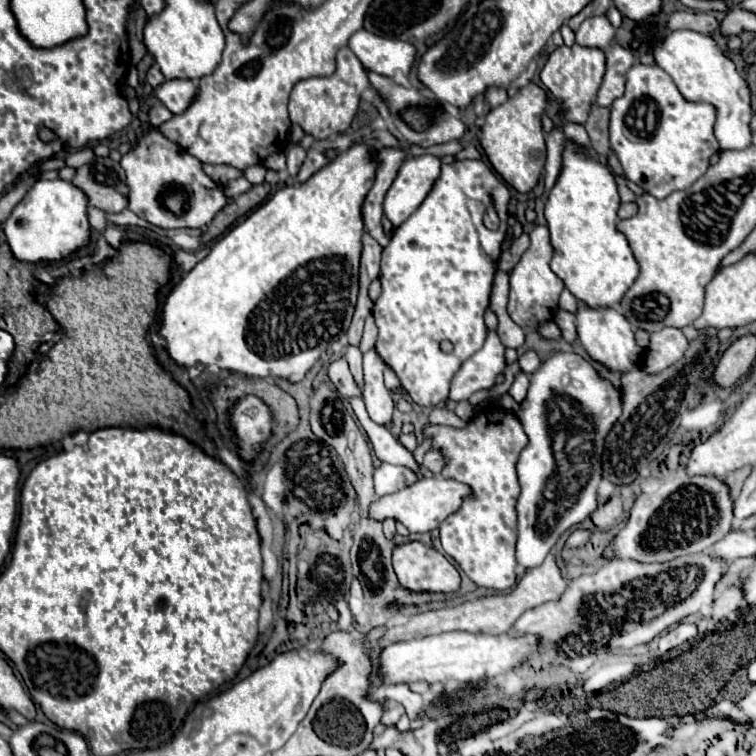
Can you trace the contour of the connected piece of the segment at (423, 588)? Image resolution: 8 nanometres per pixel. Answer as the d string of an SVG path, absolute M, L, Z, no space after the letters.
M405 541L393 547L393 567L403 589L417 593L457 593L461 587L459 571L431 545L423 541Z

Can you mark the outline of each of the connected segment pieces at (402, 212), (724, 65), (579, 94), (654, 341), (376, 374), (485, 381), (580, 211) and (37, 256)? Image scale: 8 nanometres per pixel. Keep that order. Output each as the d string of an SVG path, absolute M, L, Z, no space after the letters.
M419 155L403 161L397 179L385 195L385 217L399 227L423 203L425 195L441 175L441 161L435 155Z
M673 31L665 41L655 47L657 65L667 71L679 91L689 101L711 103L717 109L715 137L721 149L745 149L751 143L751 89L741 71L737 71L735 63L723 55L717 41L711 35L695 33L695 31Z
M581 45L557 47L541 71L541 81L545 89L551 91L561 101L559 109L563 113L563 121L585 125L585 119L589 117L589 107L593 107L595 103L603 73L605 73L605 55L601 49Z
M665 327L657 333L651 333L651 343L643 353L643 369L647 373L657 373L675 361L679 361L687 349L689 341L681 329Z
M375 349L363 353L363 373L365 373L363 401L367 405L369 417L379 425L391 421L395 407L391 399L391 391L383 383L383 369L385 363L377 357Z
M489 331L485 345L471 355L453 377L449 397L453 401L465 401L471 393L493 387L497 375L503 375L505 367L505 345L501 343L497 331Z
M565 141L563 151L563 169L561 175L551 189L551 195L545 205L545 219L547 227L551 231L551 243L553 243L553 259L551 259L551 271L565 283L565 287L577 297L577 301L585 307L615 307L621 303L625 291L635 283L639 275L637 261L633 257L633 251L621 231L617 231L617 209L621 201L617 195L617 183L611 171L593 161L589 153L583 153L573 143Z
M39 179L27 195L17 203L3 225L3 233L17 261L25 263L57 263L81 247L89 245L91 225L87 217L87 195L77 185L63 179Z

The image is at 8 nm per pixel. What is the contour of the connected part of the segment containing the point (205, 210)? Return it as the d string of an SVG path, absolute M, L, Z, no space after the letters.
M151 131L147 137L135 141L135 149L123 155L121 167L127 173L127 185L131 189L129 209L161 229L205 229L227 205L223 187L203 173L201 163L157 131Z

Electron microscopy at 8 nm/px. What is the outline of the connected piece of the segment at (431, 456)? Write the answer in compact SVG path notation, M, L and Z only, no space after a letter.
M427 451L423 459L423 467L427 467L433 475L441 475L441 467L445 467L445 459L441 459L441 451Z

